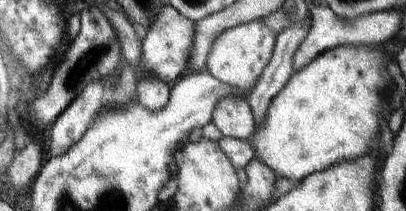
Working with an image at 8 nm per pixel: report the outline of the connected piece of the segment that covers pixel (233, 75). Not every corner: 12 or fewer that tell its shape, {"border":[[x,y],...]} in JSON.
{"border":[[263,20],[223,30],[207,56],[216,80],[249,93],[271,61]]}

